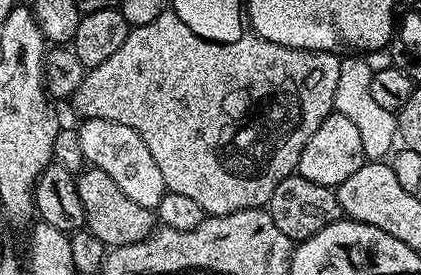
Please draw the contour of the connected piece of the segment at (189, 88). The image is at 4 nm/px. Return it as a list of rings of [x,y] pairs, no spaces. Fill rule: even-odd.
[[[152,19],[152,23],[133,26],[124,39],[123,46],[104,60],[104,63],[94,68],[87,68],[86,77],[80,83],[80,87],[76,87],[72,104],[75,111],[79,113],[79,118],[108,119],[116,123],[124,123],[124,127],[132,127],[132,131],[136,131],[136,135],[144,139],[144,147],[148,147],[152,159],[156,159],[156,167],[160,167],[160,175],[164,175],[164,183],[169,192],[193,199],[209,216],[223,217],[232,215],[236,211],[269,206],[272,191],[276,191],[278,184],[297,170],[300,151],[304,151],[304,143],[308,143],[308,139],[316,135],[316,127],[324,123],[328,114],[335,112],[334,96],[336,83],[340,83],[341,66],[342,57],[337,52],[280,47],[280,43],[268,43],[263,37],[257,35],[245,35],[232,43],[207,44],[190,34],[186,27],[180,27],[180,23],[178,23],[178,31],[166,31],[162,21]],[[286,65],[298,65],[298,93],[286,93]]]

